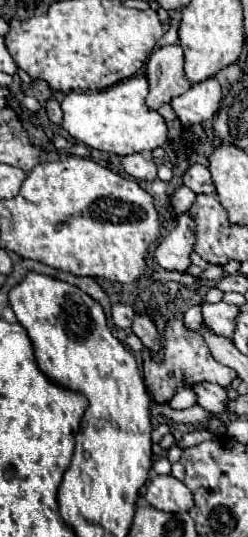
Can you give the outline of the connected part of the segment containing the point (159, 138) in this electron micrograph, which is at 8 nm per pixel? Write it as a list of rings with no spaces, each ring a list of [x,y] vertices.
[[[142,75],[120,81],[118,85],[98,93],[66,93],[60,101],[64,111],[62,127],[76,141],[92,149],[116,153],[120,157],[132,153],[150,153],[166,143],[166,123],[156,111],[146,109],[146,93],[148,81]]]

